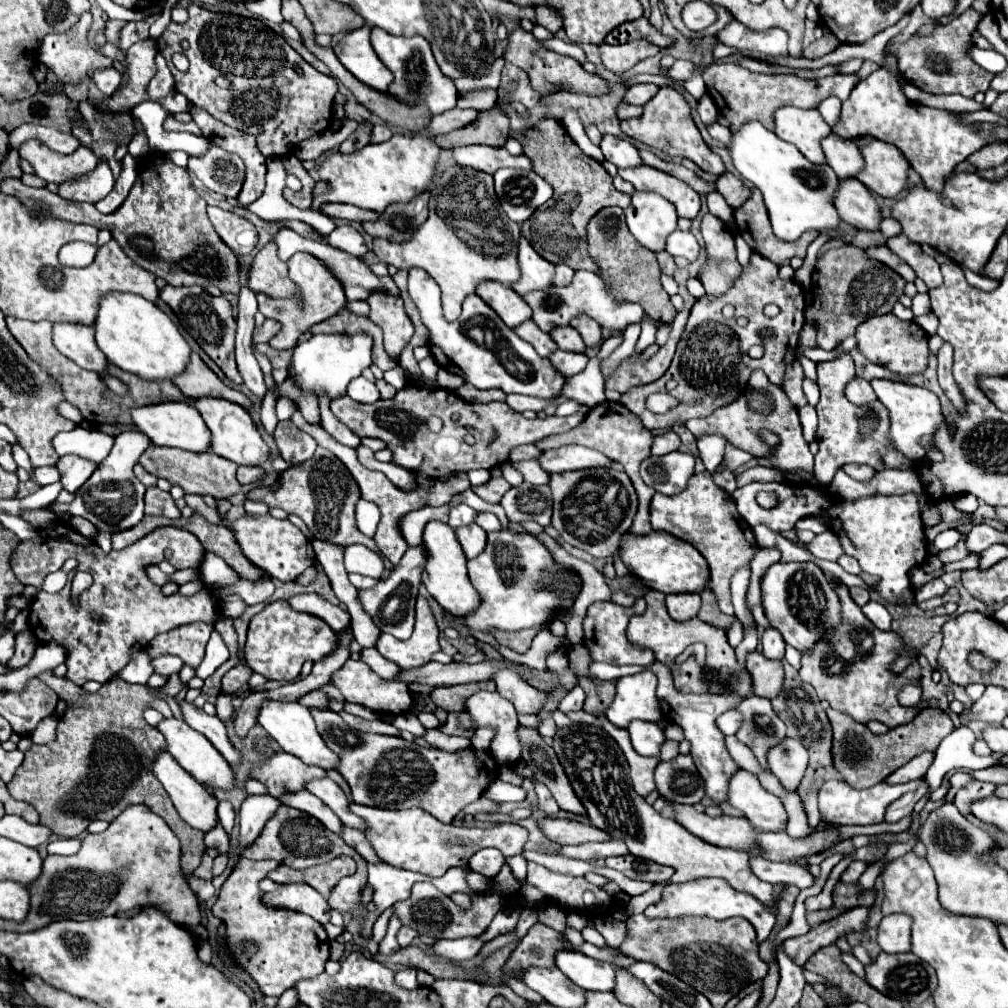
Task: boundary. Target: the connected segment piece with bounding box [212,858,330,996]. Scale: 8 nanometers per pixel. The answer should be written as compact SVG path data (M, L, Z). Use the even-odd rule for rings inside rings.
M240 858L228 880L222 884L218 900L212 906L212 914L226 924L232 956L250 972L266 996L280 996L300 980L310 980L322 974L330 950L326 930L322 924L314 922L314 918L288 908L262 904L264 892L258 884L274 868L278 868L276 860Z

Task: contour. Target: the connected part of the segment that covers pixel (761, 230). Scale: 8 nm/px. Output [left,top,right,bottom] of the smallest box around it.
[734,188,818,266]

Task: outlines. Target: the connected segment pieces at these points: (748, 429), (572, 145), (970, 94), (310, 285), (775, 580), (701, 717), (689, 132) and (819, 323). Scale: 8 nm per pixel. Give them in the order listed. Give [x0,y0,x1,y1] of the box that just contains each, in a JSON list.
[[686,370,814,474],[512,118,630,274],[890,8,994,98],[256,252,346,350],[762,562,842,654],[650,662,744,804],[620,86,726,174],[806,244,906,350]]

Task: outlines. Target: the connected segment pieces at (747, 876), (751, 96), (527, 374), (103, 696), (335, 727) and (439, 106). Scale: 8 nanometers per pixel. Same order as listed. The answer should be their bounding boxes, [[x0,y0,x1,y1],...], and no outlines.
[[554,724,772,902],[702,64,858,132],[408,268,564,398],[7,672,204,874],[312,710,498,824],[372,28,458,116]]

